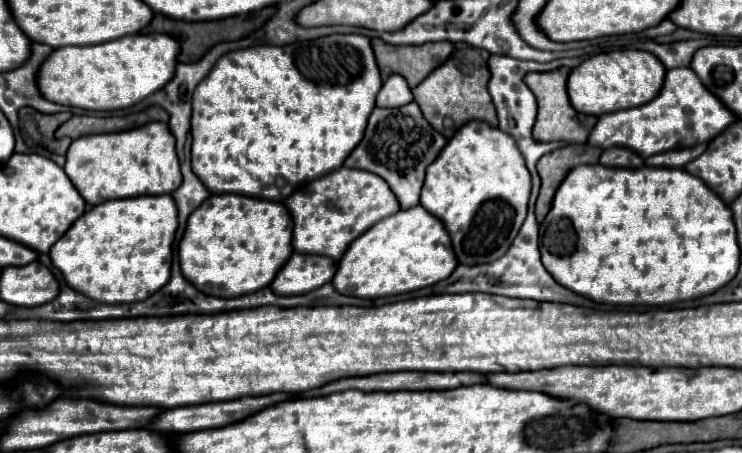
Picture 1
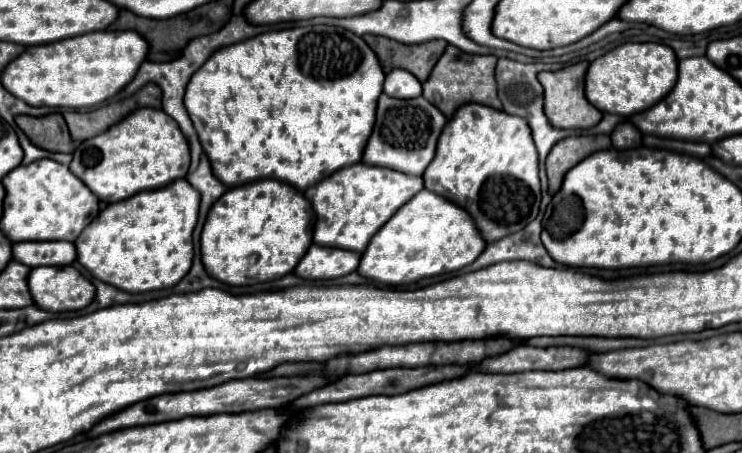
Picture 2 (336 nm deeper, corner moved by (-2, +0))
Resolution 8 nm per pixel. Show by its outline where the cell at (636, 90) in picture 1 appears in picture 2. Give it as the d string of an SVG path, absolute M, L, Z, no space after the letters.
M627 42L591 62L585 76L585 96L601 112L631 118L657 104L677 82L677 56L675 52L657 42L635 44Z

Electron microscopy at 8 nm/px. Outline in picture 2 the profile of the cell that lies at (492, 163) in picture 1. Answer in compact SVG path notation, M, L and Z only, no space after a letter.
M463 104L447 120L437 142L437 154L423 172L423 180L427 190L437 192L447 200L465 208L475 218L475 224L487 242L495 242L513 232L519 232L539 212L539 202L541 202L539 158L527 120L483 104Z

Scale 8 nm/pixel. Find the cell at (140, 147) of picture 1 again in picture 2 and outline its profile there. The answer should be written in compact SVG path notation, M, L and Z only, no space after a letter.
M137 108L103 134L81 142L73 152L69 168L101 202L111 204L185 178L189 162L189 144L179 126L175 126L175 120L157 108Z

